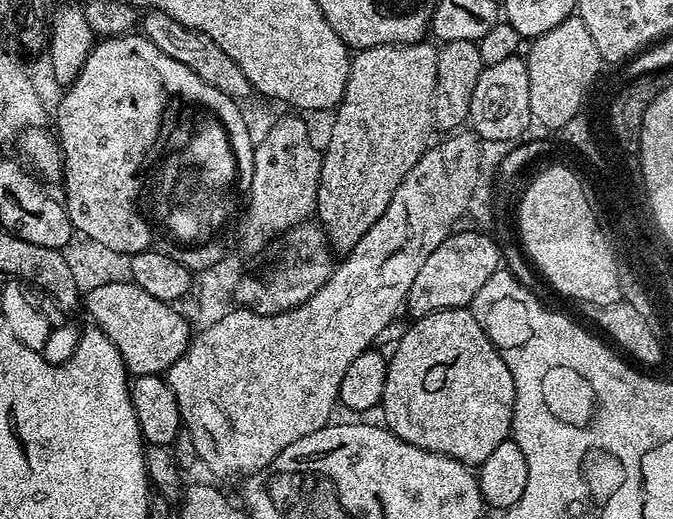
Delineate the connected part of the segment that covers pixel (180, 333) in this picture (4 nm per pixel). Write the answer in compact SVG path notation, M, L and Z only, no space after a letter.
M126 278L122 282L106 282L106 286L94 286L94 290L84 292L82 296L82 308L88 311L88 316L95 327L100 328L118 346L118 354L122 354L124 366L133 377L159 376L167 373L178 358L188 349L194 339L194 328L186 319L185 313L175 312L173 305L166 300L150 298L142 286L133 284L131 279Z

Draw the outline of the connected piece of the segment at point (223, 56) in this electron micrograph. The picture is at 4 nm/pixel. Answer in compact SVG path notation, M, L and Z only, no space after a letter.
M155 10L143 13L142 34L147 40L154 42L154 46L158 46L162 54L170 54L170 58L182 62L182 66L190 66L190 70L194 70L194 74L198 74L202 82L210 82L214 90L222 90L222 94L226 94L231 100L245 102L244 100L254 96L252 83L246 78L246 74L242 74L242 66L238 66L238 62L234 62L234 58L230 58L230 54L226 54L222 46L214 42L214 38L206 38L206 34L193 32L191 28L174 22L174 18L170 18L165 12Z

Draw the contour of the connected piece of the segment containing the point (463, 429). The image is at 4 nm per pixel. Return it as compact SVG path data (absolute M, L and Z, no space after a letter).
M471 307L429 312L411 323L405 327L402 342L398 342L388 360L383 423L412 446L479 466L502 441L509 439L516 401L514 374L510 374L510 366L500 357L500 348L490 342Z

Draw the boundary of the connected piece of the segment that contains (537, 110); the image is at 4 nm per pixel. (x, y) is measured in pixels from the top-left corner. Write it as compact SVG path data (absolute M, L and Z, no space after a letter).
M573 14L558 22L554 30L546 30L546 34L535 37L525 57L527 73L530 74L530 108L535 123L542 124L547 131L560 128L564 120L574 115L580 102L587 99L596 75L602 69L602 61L598 54L598 46L594 46L594 38L590 38L590 30L586 30L586 22L582 22L579 14Z

